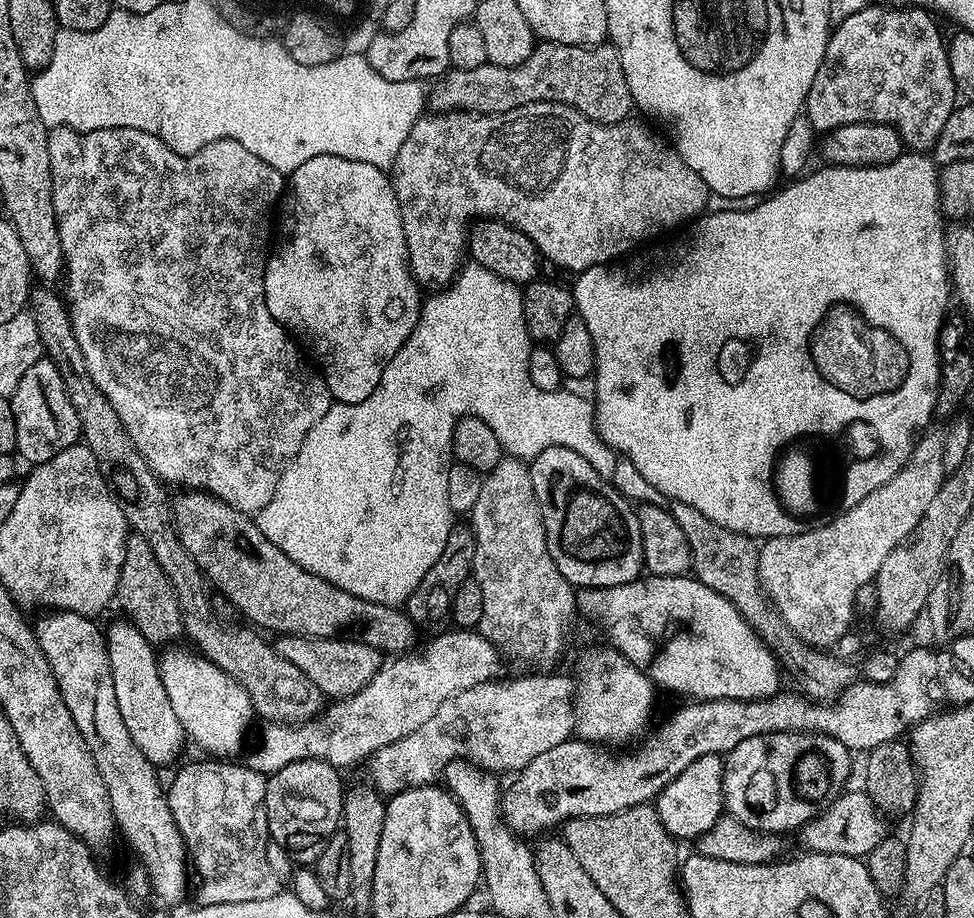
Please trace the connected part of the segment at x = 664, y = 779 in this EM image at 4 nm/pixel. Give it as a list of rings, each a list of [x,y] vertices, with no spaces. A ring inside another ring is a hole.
[[[769,698],[759,702],[743,702],[740,700],[708,700],[705,702],[688,702],[685,708],[680,708],[668,721],[665,722],[661,728],[656,728],[652,733],[649,731],[643,737],[637,748],[632,748],[629,752],[616,752],[620,750],[609,750],[607,747],[601,746],[596,742],[589,742],[579,738],[569,738],[563,740],[558,746],[553,746],[550,750],[538,754],[538,758],[534,758],[534,762],[530,762],[524,767],[521,772],[515,777],[516,780],[512,785],[505,787],[502,792],[502,815],[505,824],[512,829],[513,833],[521,834],[520,832],[540,832],[543,828],[552,828],[563,825],[565,822],[577,819],[581,816],[609,816],[610,814],[618,814],[627,808],[633,808],[639,804],[647,804],[655,801],[656,797],[660,795],[663,790],[674,778],[678,778],[678,774],[682,774],[682,770],[686,770],[686,766],[690,766],[690,762],[694,762],[698,758],[702,758],[706,754],[714,754],[720,756],[727,754],[730,750],[734,750],[734,746],[738,746],[738,742],[746,742],[746,738],[754,738],[761,736],[767,732],[786,732],[793,727],[792,724],[792,704],[788,700],[780,700],[781,698]]]

